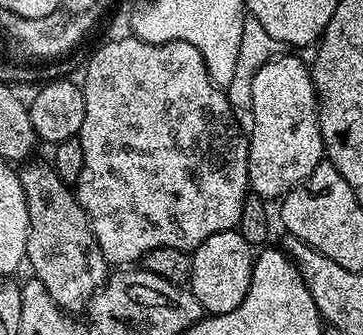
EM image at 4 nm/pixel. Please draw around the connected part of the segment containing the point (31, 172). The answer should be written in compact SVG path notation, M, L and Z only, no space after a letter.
M27 162L18 171L30 218L30 236L26 246L28 267L30 263L34 270L31 271L33 278L40 280L44 289L52 293L56 305L71 313L85 312L90 298L108 278L106 258L71 184L63 183L49 162L34 162Z

